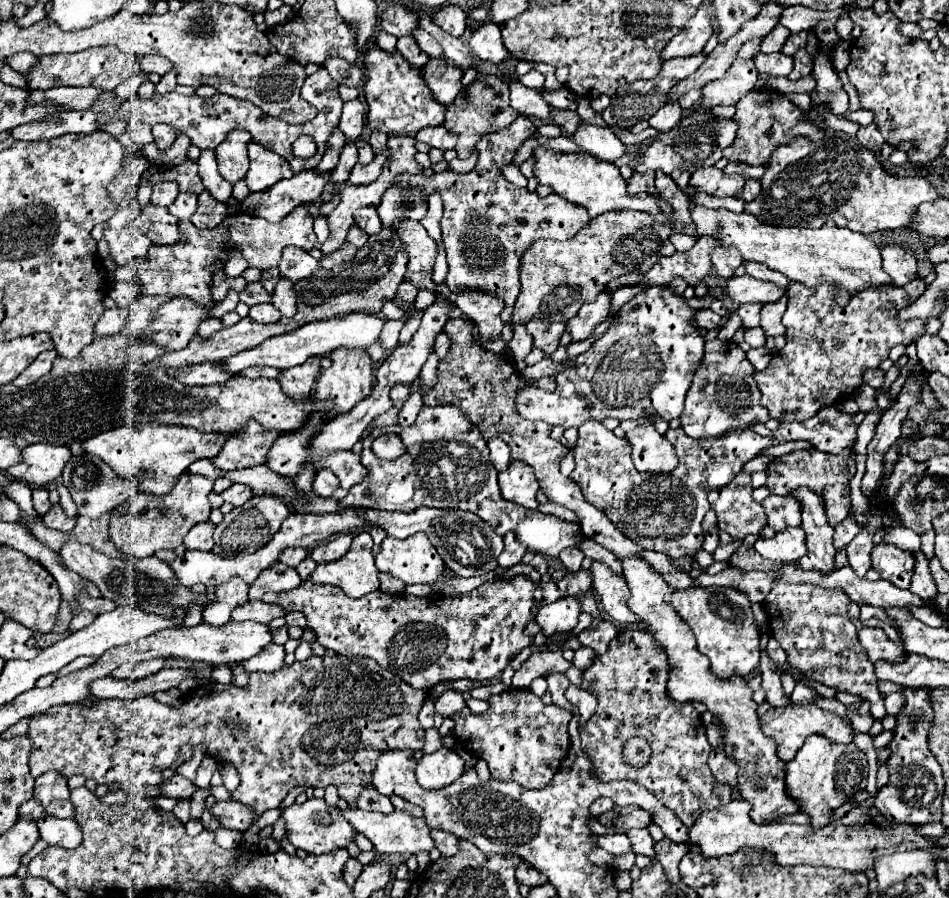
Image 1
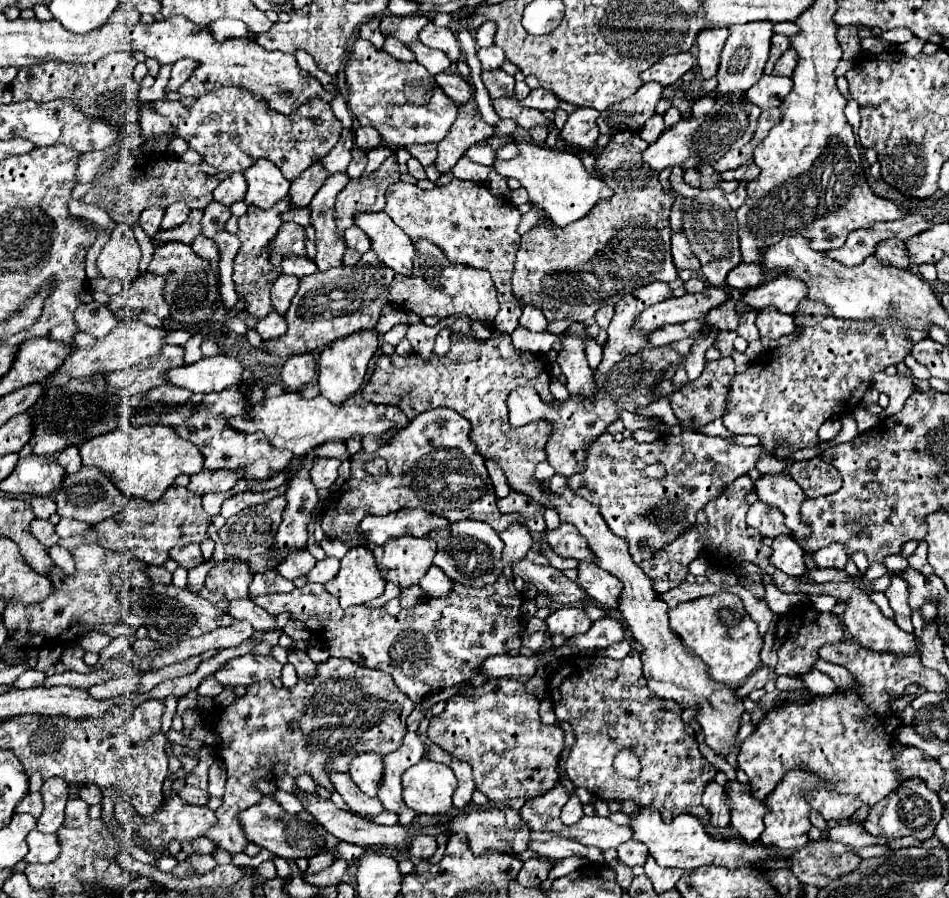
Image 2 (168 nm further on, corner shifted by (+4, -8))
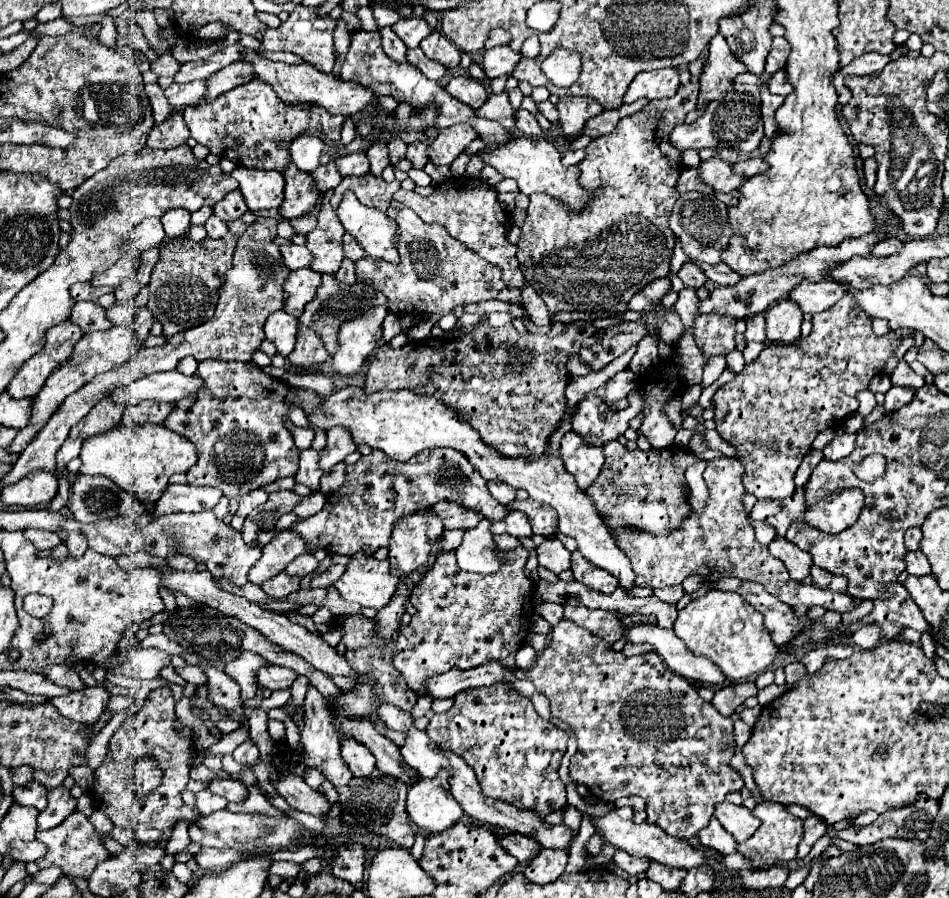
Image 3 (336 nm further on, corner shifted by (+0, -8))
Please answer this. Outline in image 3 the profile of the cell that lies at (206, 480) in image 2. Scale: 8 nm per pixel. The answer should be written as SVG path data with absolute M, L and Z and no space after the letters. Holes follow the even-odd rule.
M172 484L164 490L162 498L152 506L152 516L164 516L172 512L202 512L210 510L222 498L218 488Z

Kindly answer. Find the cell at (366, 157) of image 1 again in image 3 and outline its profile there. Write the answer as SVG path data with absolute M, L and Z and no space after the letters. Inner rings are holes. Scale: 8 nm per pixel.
M354 152L348 156L342 156L336 162L336 168L342 176L364 176L370 170L370 162L364 152Z

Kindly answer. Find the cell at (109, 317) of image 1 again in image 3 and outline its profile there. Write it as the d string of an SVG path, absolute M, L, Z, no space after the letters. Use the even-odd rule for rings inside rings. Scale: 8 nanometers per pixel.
M76 302L72 308L70 322L78 324L84 334L112 328L112 322L106 318L106 310L96 302Z

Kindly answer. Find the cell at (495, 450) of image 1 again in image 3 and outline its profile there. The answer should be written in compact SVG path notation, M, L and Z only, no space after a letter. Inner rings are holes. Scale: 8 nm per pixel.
M492 482L492 484L488 484L488 488L490 488L490 494L492 494L496 500L500 500L500 504L504 504L504 506L508 506L508 504L516 498L516 490L510 488L508 484Z

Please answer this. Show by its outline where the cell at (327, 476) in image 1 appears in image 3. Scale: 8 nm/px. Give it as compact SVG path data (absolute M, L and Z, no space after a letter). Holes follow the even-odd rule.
M330 428L326 434L328 434L328 444L326 450L320 454L320 468L324 472L330 472L334 464L342 462L348 454L356 452L356 444L348 428Z

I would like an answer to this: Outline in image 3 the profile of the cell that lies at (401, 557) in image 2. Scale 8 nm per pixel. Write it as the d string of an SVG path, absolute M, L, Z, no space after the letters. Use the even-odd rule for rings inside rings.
M428 508L396 520L390 536L390 572L404 578L420 568L442 530L442 520L434 512L428 512Z

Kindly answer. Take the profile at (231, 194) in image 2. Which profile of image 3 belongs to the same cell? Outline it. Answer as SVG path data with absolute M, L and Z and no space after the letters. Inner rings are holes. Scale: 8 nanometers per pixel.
M234 190L230 194L226 194L224 200L220 200L214 206L214 214L224 220L224 222L232 222L236 218L242 218L248 212L248 206L244 202L244 196L240 194L240 190Z

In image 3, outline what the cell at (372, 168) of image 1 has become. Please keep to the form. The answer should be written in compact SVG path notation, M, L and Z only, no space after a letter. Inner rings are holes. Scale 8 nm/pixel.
M374 144L368 152L366 152L368 160L370 160L370 172L374 176L382 176L384 168L388 166L388 148L384 144Z

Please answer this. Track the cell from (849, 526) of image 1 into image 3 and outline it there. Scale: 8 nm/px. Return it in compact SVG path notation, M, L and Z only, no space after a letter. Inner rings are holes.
M812 566L810 576L812 576L812 584L816 588L828 588L828 584L832 580L832 574L826 572L826 570L822 570L822 568L818 568L818 566Z

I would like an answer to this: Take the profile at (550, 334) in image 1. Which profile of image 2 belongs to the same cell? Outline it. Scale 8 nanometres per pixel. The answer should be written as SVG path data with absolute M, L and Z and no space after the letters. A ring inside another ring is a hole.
M530 304L524 306L522 316L520 316L520 324L522 324L526 330L530 330L530 332L546 332L546 326L548 326L544 314L542 314L538 308L530 306Z

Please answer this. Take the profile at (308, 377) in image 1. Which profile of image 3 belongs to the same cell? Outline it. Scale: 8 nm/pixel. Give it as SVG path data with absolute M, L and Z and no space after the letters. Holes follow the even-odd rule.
M300 328L296 346L288 354L288 360L294 366L314 366L314 364L324 362L326 358L328 358L328 352L324 348L322 338L316 336L316 332L312 332L310 328Z

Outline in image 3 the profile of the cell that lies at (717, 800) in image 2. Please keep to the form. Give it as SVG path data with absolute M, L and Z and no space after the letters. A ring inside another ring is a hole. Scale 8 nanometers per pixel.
M712 818L710 824L702 832L696 834L696 838L702 842L702 846L712 848L720 854L732 854L736 850L734 838L722 828L722 824L716 818Z

